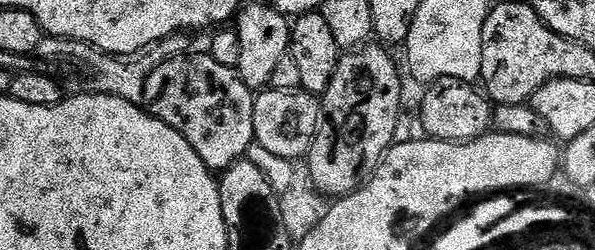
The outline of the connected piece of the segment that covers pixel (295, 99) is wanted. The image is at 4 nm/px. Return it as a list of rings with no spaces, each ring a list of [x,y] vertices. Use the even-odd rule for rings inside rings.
[[[265,89],[255,96],[254,143],[275,157],[291,161],[303,160],[320,129],[322,103],[317,96],[303,89],[298,91],[274,91]]]

